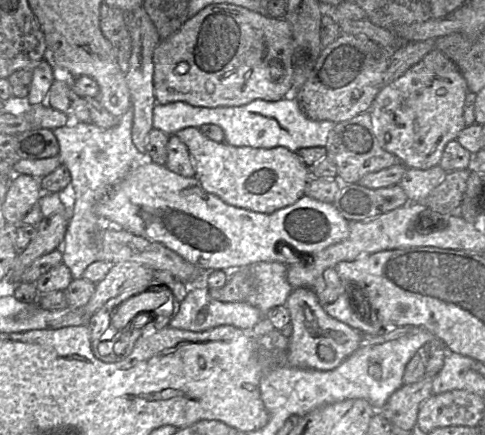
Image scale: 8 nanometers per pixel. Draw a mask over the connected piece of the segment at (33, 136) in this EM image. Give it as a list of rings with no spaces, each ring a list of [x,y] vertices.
[[[30,129],[17,134],[16,138],[17,158],[36,160],[59,155],[59,143],[51,129]]]

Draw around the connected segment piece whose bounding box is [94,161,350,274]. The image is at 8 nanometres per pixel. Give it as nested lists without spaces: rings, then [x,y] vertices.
[[[152,161],[135,166],[96,203],[94,212],[110,225],[162,243],[207,274],[213,270],[245,267],[257,262],[280,262],[288,266],[294,264],[295,260],[289,247],[296,250],[302,257],[313,259],[312,254],[343,241],[350,232],[349,221],[332,203],[320,202],[304,195],[294,204],[271,214],[250,211],[229,205],[218,196],[207,192],[196,177],[179,175],[168,169],[166,165]]]

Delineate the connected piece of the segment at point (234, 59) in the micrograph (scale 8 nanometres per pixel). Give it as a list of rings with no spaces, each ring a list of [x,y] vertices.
[[[229,3],[209,4],[156,47],[153,55],[155,98],[163,105],[183,101],[201,107],[241,106],[256,99],[278,101],[292,93],[292,54],[292,29],[285,18],[272,18]]]

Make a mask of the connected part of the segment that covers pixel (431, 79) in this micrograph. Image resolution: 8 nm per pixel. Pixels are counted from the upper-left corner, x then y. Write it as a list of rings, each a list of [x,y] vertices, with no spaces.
[[[433,49],[401,77],[384,86],[376,95],[370,113],[375,135],[386,151],[396,155],[406,168],[427,170],[439,165],[448,142],[464,129],[464,104],[468,86],[457,66],[441,51]]]

